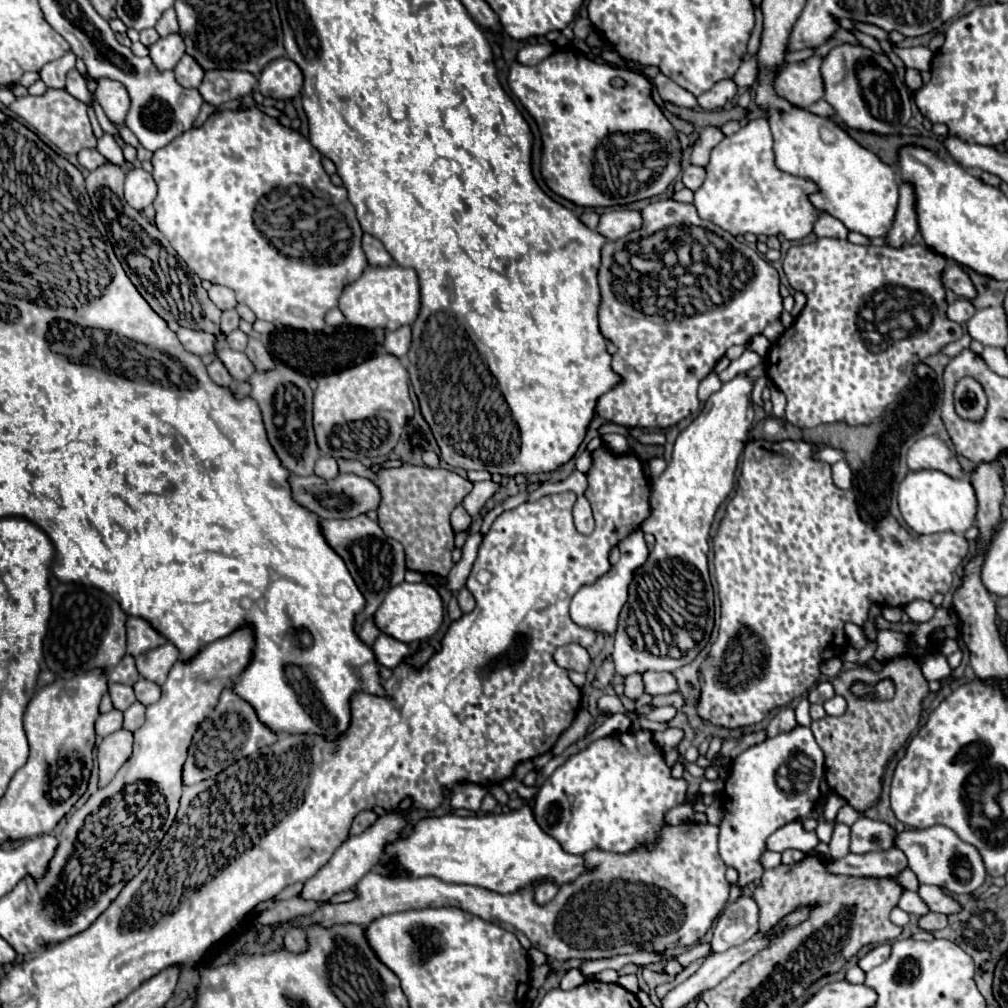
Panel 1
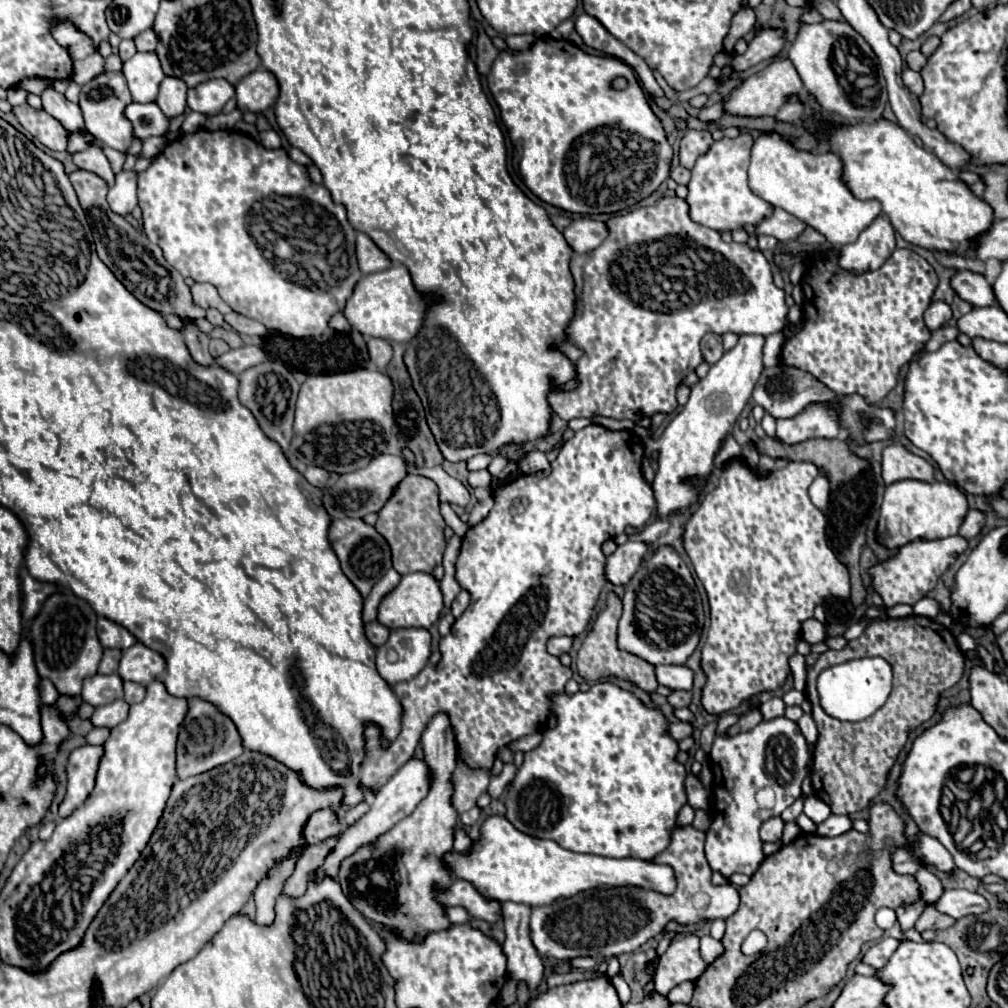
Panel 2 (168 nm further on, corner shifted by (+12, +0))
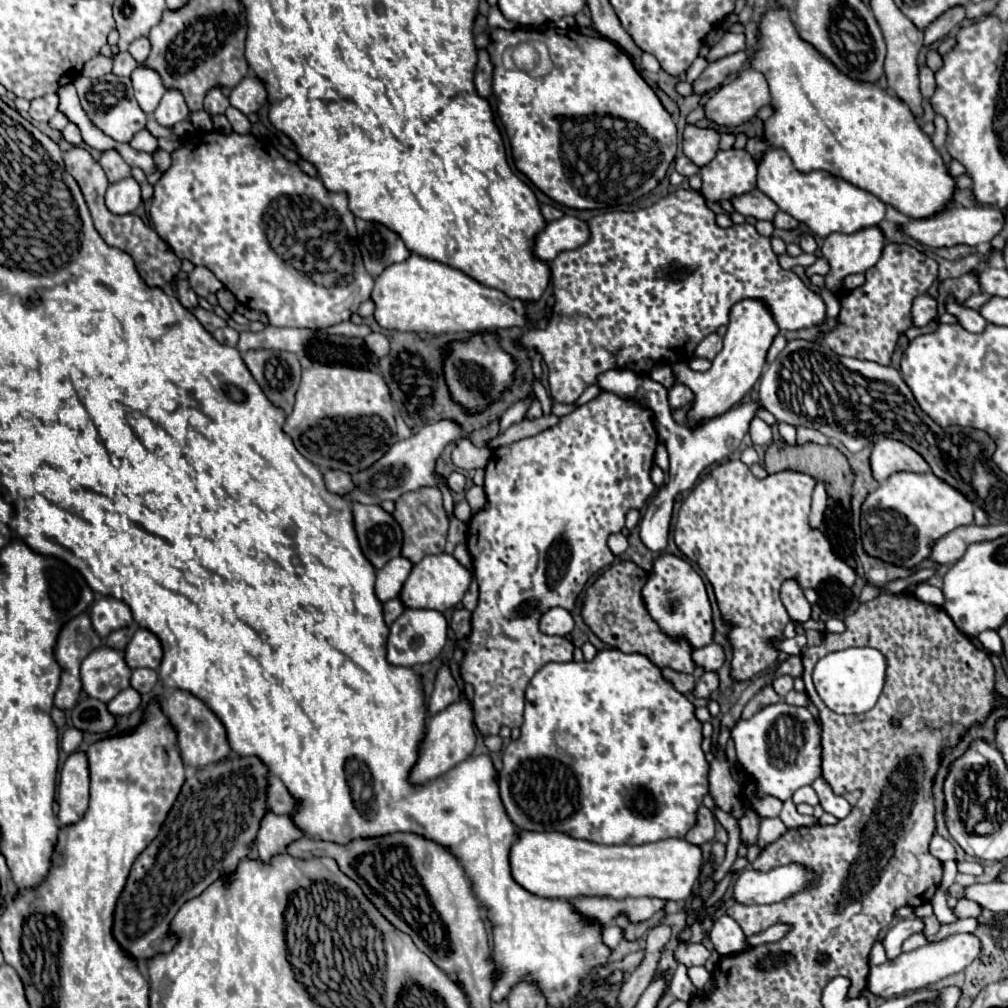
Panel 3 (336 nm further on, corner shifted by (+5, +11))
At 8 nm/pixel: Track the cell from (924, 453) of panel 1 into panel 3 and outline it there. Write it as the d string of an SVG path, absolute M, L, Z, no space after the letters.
M878 439L870 453L870 469L872 477L880 483L888 479L892 473L898 471L914 471L914 473L928 473L928 463L908 445L896 439Z

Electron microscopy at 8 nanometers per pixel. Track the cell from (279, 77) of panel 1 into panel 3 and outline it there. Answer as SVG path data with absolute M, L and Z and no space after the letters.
M244 77L244 81L240 81L232 89L228 99L232 107L242 111L244 115L250 115L250 113L256 113L266 103L266 89L256 77Z

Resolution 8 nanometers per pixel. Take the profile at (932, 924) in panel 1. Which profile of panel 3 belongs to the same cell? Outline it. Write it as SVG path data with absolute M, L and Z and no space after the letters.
M960 899L958 907L954 909L954 913L962 919L962 917L978 917L982 913L982 907L976 905L976 901L968 901L968 899Z

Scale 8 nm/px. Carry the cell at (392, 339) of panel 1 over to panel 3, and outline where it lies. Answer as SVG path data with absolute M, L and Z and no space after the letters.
M370 333L368 337L364 337L364 343L376 357L386 357L388 351L390 351L388 339L384 335L380 335L380 333Z

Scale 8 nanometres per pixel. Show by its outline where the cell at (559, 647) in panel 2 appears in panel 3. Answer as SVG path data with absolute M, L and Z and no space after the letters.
M552 607L540 617L540 631L546 635L568 635L574 629L570 613L562 607Z

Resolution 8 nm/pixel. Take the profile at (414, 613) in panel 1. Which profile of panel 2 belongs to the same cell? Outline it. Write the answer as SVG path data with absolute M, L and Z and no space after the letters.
M413 572L405 574L397 588L393 588L379 604L377 620L379 624L385 624L389 630L397 628L429 628L443 610L443 596L439 590L439 582L425 572Z

